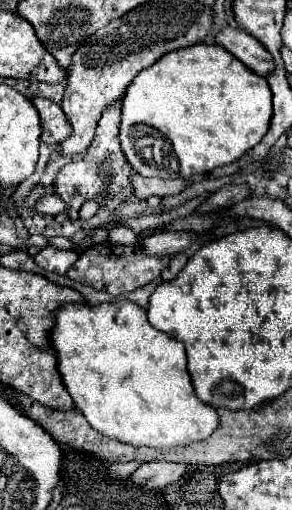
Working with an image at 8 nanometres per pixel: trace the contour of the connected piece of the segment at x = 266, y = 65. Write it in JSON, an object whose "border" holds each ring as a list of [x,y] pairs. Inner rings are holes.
{"border":[[[224,28],[216,34],[216,44],[224,46],[230,54],[234,54],[244,66],[248,66],[254,74],[266,78],[274,72],[274,58],[272,54],[246,30],[240,28]]]}

